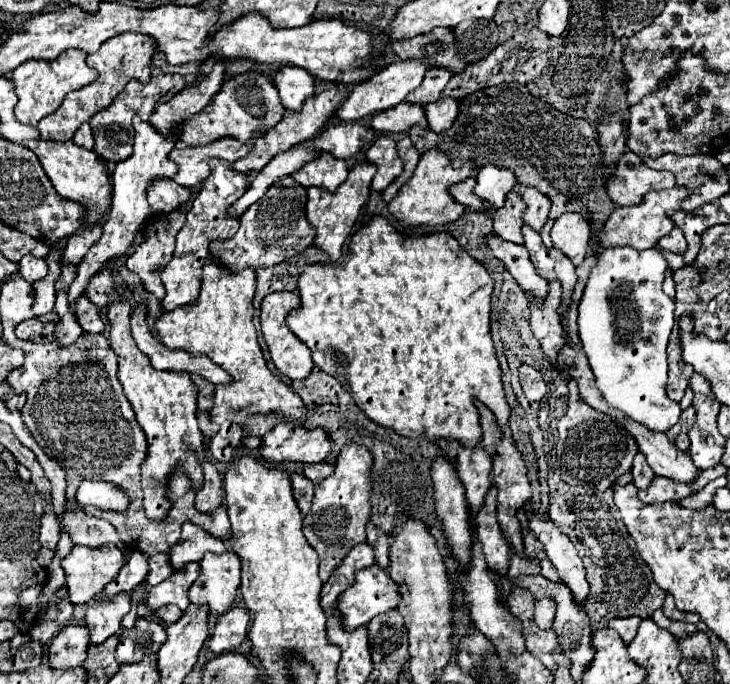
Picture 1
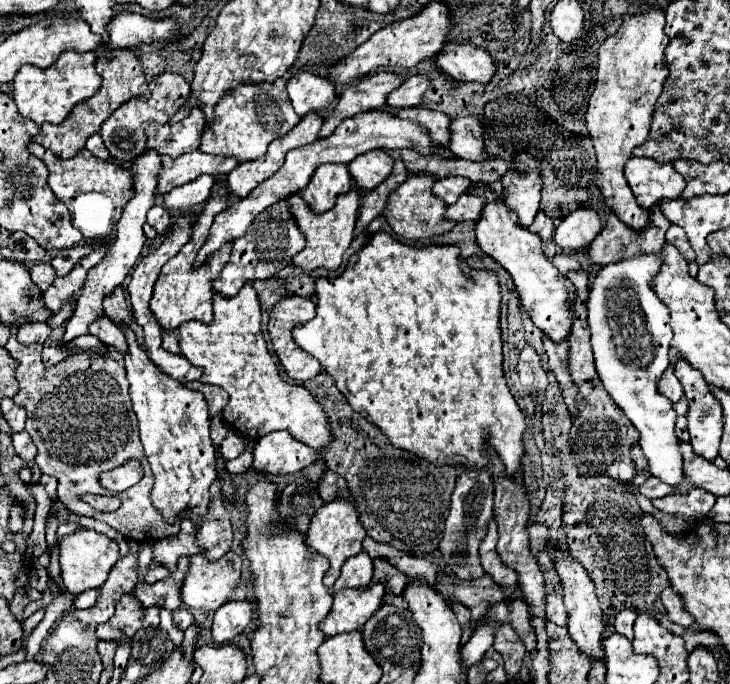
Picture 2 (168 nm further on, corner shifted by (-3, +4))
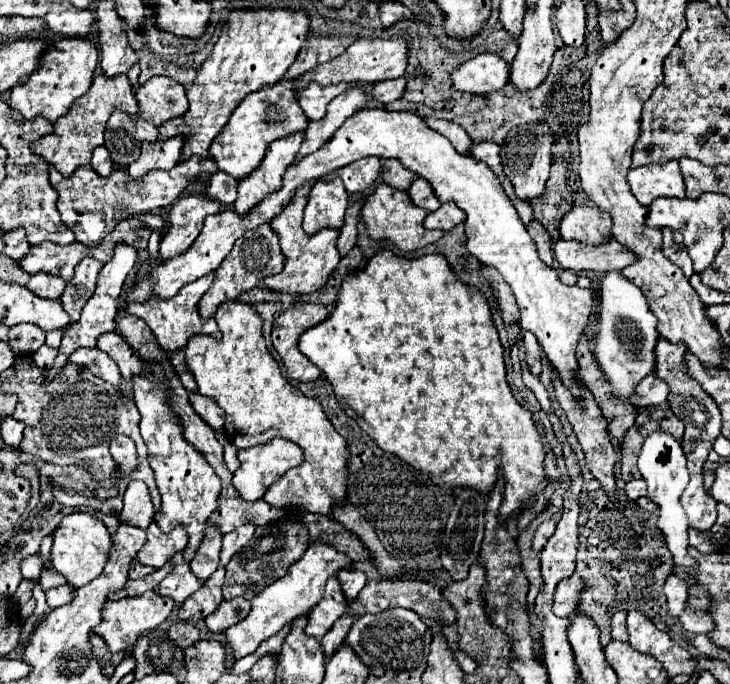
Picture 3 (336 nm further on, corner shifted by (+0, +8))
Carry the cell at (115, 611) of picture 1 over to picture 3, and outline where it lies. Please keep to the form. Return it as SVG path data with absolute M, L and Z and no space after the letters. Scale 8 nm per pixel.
M154 590L144 592L138 598L124 598L118 602L106 602L102 608L102 622L98 626L94 626L94 632L108 644L108 650L112 654L122 652L126 648L132 648L144 632L160 626L168 618L172 608L174 608L174 600L158 596Z

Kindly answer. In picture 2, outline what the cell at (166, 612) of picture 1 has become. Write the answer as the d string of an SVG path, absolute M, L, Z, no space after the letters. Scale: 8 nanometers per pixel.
M181 608L181 610L175 610L175 612L173 612L173 622L175 622L175 626L177 626L177 628L187 630L195 620L193 620L193 614L191 614L189 610Z

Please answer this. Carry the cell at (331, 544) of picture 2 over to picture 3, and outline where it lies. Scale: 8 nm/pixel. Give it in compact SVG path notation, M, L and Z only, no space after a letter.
M312 544L306 550L306 554L302 556L302 560L292 564L290 572L284 578L266 586L260 594L256 594L252 598L250 614L240 624L236 624L224 632L234 658L240 660L248 654L254 654L256 648L264 640L268 640L272 634L276 634L284 624L292 622L296 616L306 616L310 612L310 608L314 608L314 604L318 604L318 600L322 598L326 580L350 564L352 564L352 560L348 556L340 554L330 544Z

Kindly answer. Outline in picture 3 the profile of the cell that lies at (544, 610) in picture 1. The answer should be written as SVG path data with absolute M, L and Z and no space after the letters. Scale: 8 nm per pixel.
M574 574L570 580L562 580L554 594L554 614L556 616L572 616L578 608L580 592L584 590L584 580Z

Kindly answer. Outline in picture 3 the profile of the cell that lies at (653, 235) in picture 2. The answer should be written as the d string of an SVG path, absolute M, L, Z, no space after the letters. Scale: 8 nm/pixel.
M556 240L554 242L554 256L558 264L566 270L590 270L590 272L612 272L622 270L632 264L634 254L626 252L618 242L608 240L602 246L584 246L578 242Z

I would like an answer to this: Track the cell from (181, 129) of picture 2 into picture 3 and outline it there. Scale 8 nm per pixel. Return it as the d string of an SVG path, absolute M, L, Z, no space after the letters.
M170 138L166 142L144 142L142 154L136 162L128 166L130 178L144 178L150 170L170 170L178 164L178 152L182 150L182 140Z

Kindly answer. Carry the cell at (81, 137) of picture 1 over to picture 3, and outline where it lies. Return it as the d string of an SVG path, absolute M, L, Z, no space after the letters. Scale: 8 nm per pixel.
M98 146L96 150L94 150L94 154L92 154L92 170L96 172L96 174L100 174L100 176L110 176L110 172L112 172L112 160L110 160L110 154L108 154L108 150L104 148L104 146Z

